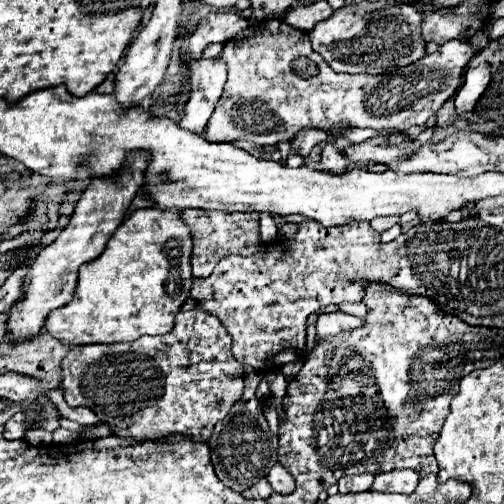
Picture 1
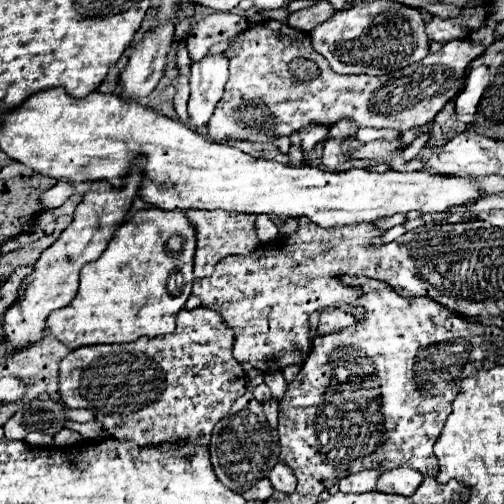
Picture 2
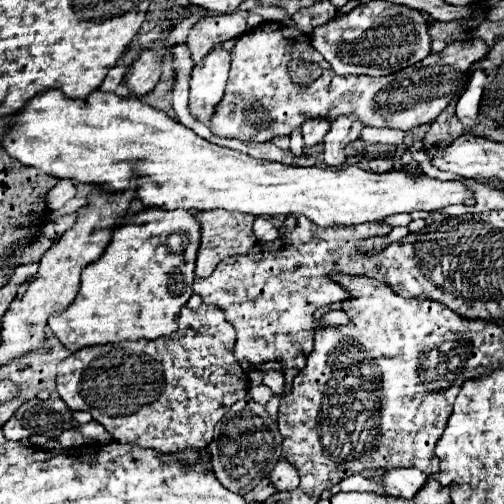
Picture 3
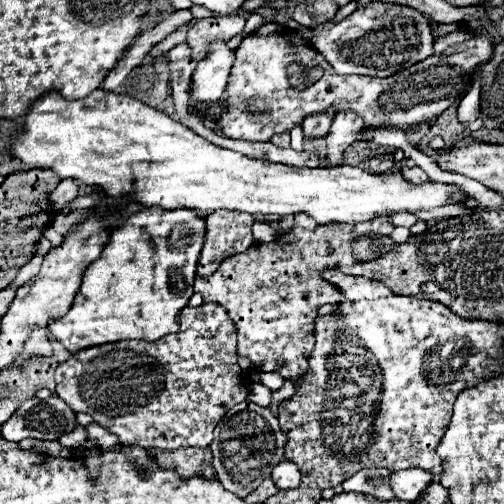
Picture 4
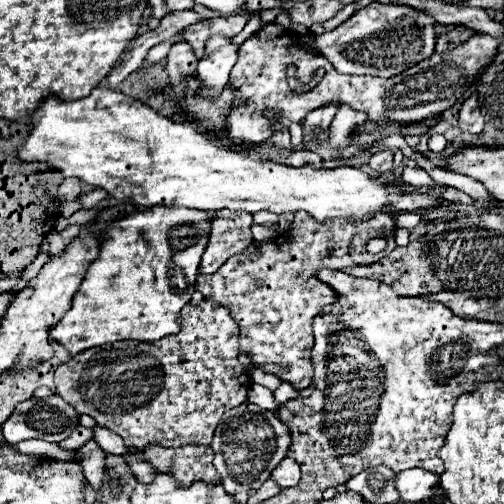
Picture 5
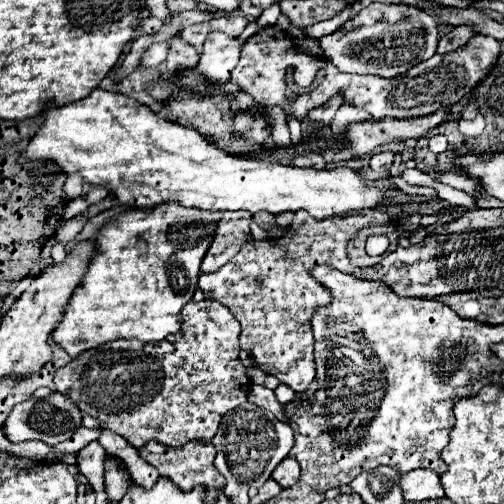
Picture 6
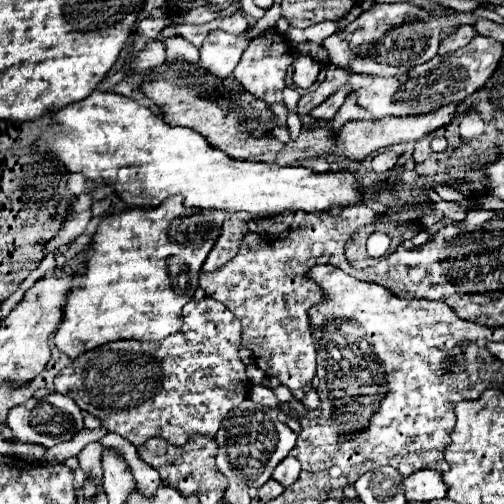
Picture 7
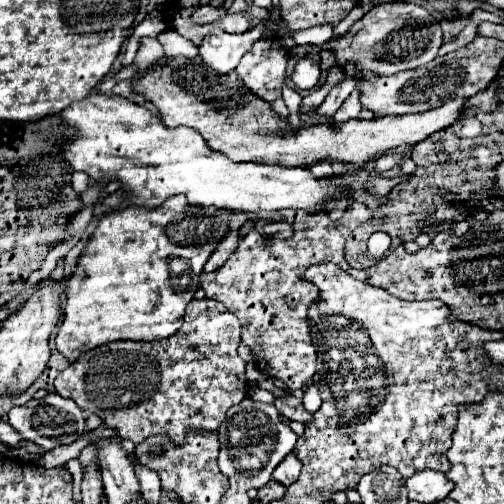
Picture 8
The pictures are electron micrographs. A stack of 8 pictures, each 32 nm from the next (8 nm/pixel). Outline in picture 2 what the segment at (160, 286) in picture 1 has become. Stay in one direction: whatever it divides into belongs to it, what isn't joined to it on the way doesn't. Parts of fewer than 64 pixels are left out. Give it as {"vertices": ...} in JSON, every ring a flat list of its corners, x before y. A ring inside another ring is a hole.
{"vertices":[[146,208,138,210,128,221,120,224,120,228,116,228,112,240,108,242,108,248,104,250,104,254,96,260,96,262,90,262,86,264,82,270,80,270,80,288,78,288,78,294,76,298,66,306,66,308,60,308,60,310,54,310,46,324,48,324,48,330,52,336,56,336,62,344,66,344,68,348,80,348,80,346,90,346,90,344,114,344,114,342,134,342,138,340,140,336,164,336,164,334,170,334,174,328,176,328,176,314,184,308,190,292,192,292,192,280,194,280,194,274,192,274,192,252,196,248,196,236,192,232,192,224,188,224,188,220,184,220,184,212,180,210,160,210,160,208]]}

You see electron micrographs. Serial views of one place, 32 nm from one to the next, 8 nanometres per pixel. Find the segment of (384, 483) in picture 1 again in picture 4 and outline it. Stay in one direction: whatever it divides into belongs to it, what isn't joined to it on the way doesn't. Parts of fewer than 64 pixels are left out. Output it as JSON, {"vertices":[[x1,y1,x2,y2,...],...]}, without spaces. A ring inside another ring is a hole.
{"vertices":[[408,468,408,470,396,470,388,476,390,488,400,500,416,500,424,488,432,482,432,474,418,470,418,468]]}

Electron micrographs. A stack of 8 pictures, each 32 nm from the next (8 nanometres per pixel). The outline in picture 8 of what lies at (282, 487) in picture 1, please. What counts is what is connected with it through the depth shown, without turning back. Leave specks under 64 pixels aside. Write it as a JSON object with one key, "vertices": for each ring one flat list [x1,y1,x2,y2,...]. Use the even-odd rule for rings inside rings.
{"vertices":[[288,454,288,456,276,466,272,478,288,488,290,484,294,484,294,482,298,480,298,476,300,476,300,466,302,466,300,460,298,460,294,454]]}

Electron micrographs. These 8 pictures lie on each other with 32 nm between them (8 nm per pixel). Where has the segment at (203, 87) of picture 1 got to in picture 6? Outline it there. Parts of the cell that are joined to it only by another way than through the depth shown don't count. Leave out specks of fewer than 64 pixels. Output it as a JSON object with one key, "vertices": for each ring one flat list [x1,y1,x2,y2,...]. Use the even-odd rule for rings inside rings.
{"vertices":[[212,32,204,42,204,50,200,54,198,72,212,84,224,86,230,78,232,68,238,64,240,48,244,42,238,42,232,36,224,36,222,32]]}

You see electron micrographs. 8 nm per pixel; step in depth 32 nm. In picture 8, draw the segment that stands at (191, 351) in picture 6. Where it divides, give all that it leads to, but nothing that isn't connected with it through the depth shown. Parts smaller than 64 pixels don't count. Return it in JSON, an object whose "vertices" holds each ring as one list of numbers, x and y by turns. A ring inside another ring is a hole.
{"vertices":[[210,298,192,300,186,306,184,324,174,336,156,342,118,340,98,346,62,370,56,376,54,386,60,396,72,398,84,412,100,416,106,428,116,430,134,444,140,444,154,434,164,434,174,444,184,444,190,430,216,432,224,422,228,408,246,398,248,380,244,374,244,360,238,356,238,344,240,320,222,302]]}

